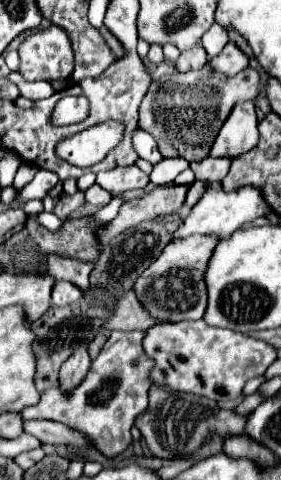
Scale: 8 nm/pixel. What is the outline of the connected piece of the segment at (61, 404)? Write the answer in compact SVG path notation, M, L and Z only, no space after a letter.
M112 331L110 339L104 343L100 355L92 361L88 375L78 387L70 391L64 391L62 387L46 389L37 405L21 411L22 418L24 421L60 421L72 429L86 433L100 453L114 457L132 443L130 429L136 417L148 409L150 365L154 363L142 353L142 331Z

